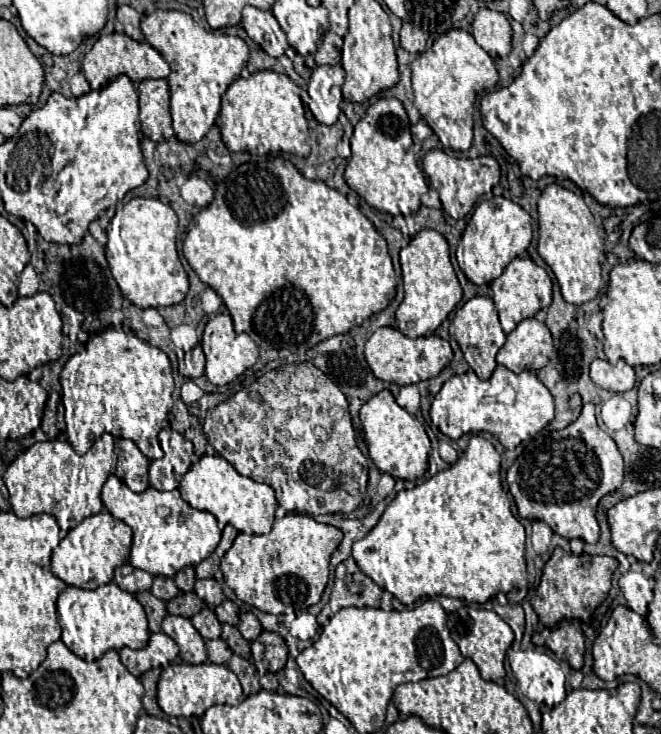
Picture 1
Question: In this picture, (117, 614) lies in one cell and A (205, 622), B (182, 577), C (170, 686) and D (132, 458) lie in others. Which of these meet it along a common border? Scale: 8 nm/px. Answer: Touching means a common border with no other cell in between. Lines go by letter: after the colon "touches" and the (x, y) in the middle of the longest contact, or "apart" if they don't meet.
A: apart
B: apart
C: apart
D: apart

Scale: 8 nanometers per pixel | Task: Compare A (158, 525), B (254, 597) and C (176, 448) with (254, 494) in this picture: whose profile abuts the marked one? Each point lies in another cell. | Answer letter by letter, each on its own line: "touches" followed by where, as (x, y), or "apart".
A: touches (199, 509)
B: touches (258, 534)
C: touches (185, 473)

